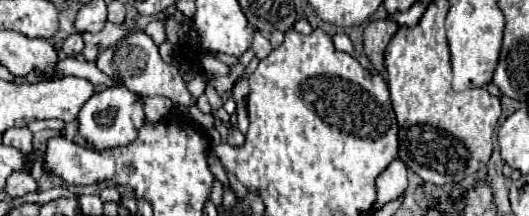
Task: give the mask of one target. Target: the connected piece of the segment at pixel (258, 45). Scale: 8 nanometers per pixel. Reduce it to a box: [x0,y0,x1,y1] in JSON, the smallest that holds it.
[250,24,274,58]

